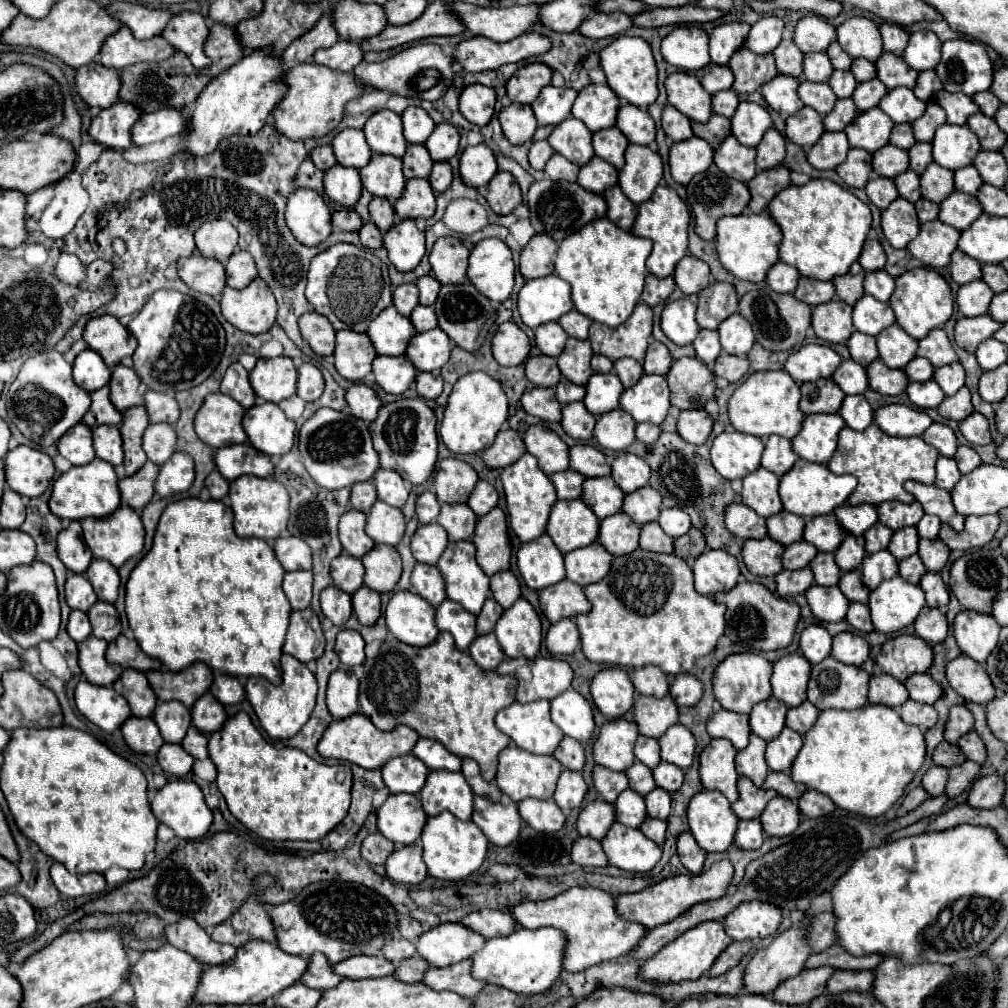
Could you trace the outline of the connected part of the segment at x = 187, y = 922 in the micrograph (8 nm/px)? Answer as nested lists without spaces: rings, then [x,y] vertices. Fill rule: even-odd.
[[[182,918],[180,922],[168,924],[164,928],[164,936],[174,948],[188,952],[194,960],[206,966],[228,962],[236,954],[234,946],[212,942],[206,930],[200,928],[198,922],[192,922],[192,918]]]

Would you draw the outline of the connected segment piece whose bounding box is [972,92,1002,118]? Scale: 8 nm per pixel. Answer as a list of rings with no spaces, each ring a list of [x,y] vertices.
[[[980,92],[980,94],[974,94],[972,98],[974,98],[974,102],[980,106],[980,112],[986,114],[986,116],[990,116],[990,118],[996,114],[996,110],[998,110],[1000,104],[1002,104],[992,92]]]

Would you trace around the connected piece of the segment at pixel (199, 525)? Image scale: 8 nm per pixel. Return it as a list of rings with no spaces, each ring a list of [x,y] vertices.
[[[200,498],[176,500],[176,502],[170,502],[164,508],[150,552],[138,562],[138,566],[132,570],[132,574],[128,578],[128,584],[126,584],[126,616],[128,616],[128,624],[134,630],[134,636],[140,642],[140,648],[148,656],[158,658],[172,672],[184,670],[194,662],[206,662],[208,666],[212,666],[216,672],[222,672],[222,674],[246,676],[246,678],[260,676],[260,678],[270,680],[272,684],[280,684],[280,678],[282,678],[282,670],[280,670],[282,644],[284,644],[284,636],[286,636],[288,622],[290,622],[290,612],[292,612],[292,606],[290,606],[286,594],[282,592],[284,574],[286,574],[286,570],[276,560],[276,554],[274,554],[272,546],[266,540],[236,536],[236,532],[232,528],[232,510],[230,510],[230,506],[226,502],[222,502],[222,500],[206,500],[204,502]]]

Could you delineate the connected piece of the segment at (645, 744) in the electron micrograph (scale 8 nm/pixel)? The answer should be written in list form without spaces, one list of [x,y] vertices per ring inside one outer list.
[[[638,736],[634,754],[640,762],[644,762],[648,768],[656,768],[660,764],[660,746],[656,738],[648,738],[648,736]]]

